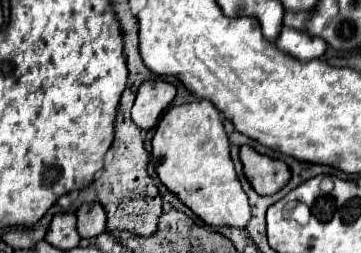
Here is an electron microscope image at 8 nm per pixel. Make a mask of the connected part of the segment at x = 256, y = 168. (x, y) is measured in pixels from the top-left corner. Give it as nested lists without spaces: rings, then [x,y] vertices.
[[[250,146],[240,148],[240,160],[244,164],[244,174],[248,182],[262,196],[276,194],[290,180],[290,168],[282,160],[274,160],[264,154],[258,154]]]

